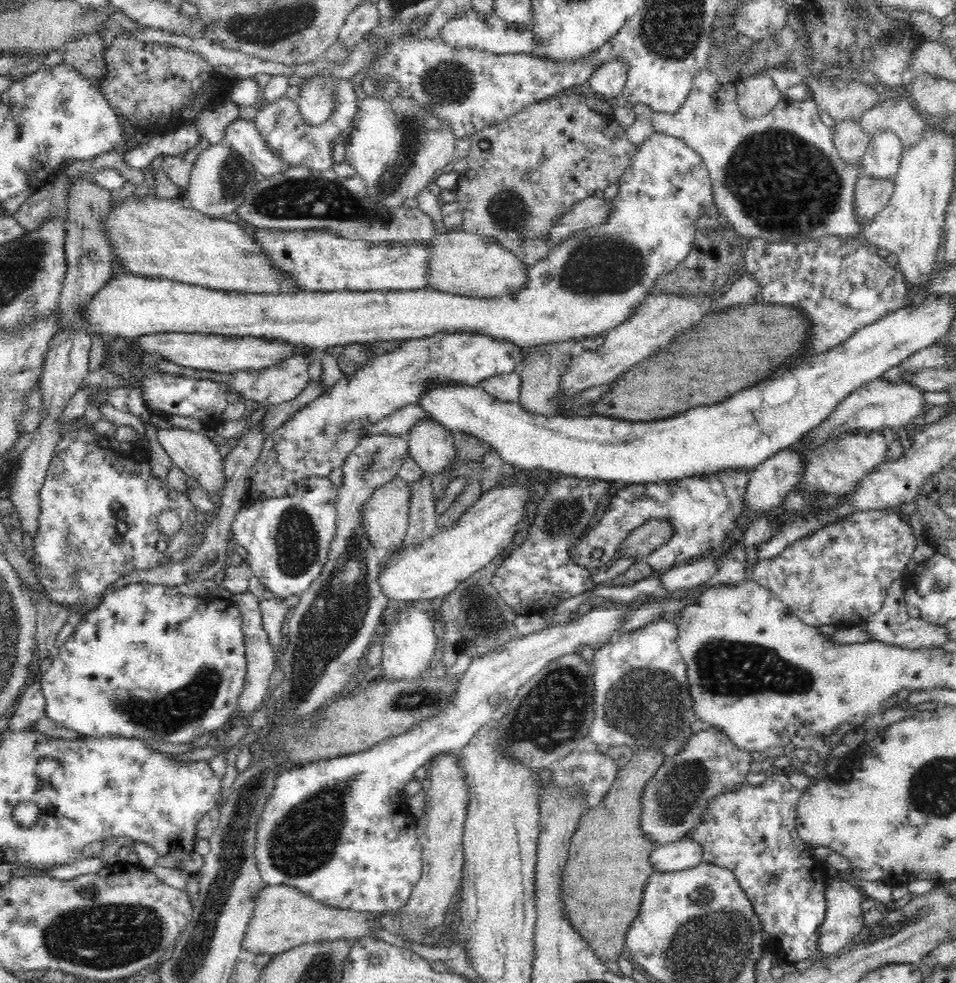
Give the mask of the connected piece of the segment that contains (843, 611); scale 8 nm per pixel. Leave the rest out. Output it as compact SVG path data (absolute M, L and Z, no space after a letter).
M896 509L858 511L852 515L816 530L806 538L800 538L798 542L788 545L782 554L750 566L753 580L767 588L780 602L788 605L793 614L808 626L863 626L869 616L882 608L892 584L898 578L906 577L906 566L914 561L916 534L909 520Z

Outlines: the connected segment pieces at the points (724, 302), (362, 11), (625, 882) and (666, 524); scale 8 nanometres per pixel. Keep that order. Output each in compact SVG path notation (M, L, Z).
M746 272L722 296L716 296L715 301L716 306L712 304L712 308L716 312L720 312L728 310L730 306L763 302L763 296L760 285L754 281L752 275Z
M372 1L357 6L348 16L337 38L351 50L379 23L379 8Z
M641 748L634 752L632 759L624 764L616 776L617 780L596 806L590 807L582 816L578 830L574 834L572 850L568 862L564 866L562 878L562 892L560 900L564 904L566 918L570 920L572 928L588 943L593 953L603 961L616 961L625 954L625 936L629 926L636 916L644 882L652 872L648 862L648 854L654 848L642 834L640 834L640 796L644 786L656 769L664 764L664 752L660 748Z
M655 518L638 526L621 542L619 555L636 555L638 560L643 560L652 551L670 542L674 536L674 524L664 518Z

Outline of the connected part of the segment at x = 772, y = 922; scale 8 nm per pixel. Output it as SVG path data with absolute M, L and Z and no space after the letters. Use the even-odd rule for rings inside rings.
M776 771L759 786L744 782L736 790L715 797L708 804L702 824L689 835L703 848L703 862L732 871L736 880L752 903L753 911L760 919L761 928L769 935L766 946L776 960L794 964L808 958L819 957L819 930L826 920L827 902L824 861L818 861L813 848L798 836L795 829L796 805L803 794L794 788L786 777L786 771Z

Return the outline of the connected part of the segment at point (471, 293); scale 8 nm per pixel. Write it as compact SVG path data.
M462 228L448 230L436 233L427 246L428 274L425 278L429 289L463 297L492 298L514 293L528 280L528 272L516 256L486 235Z

